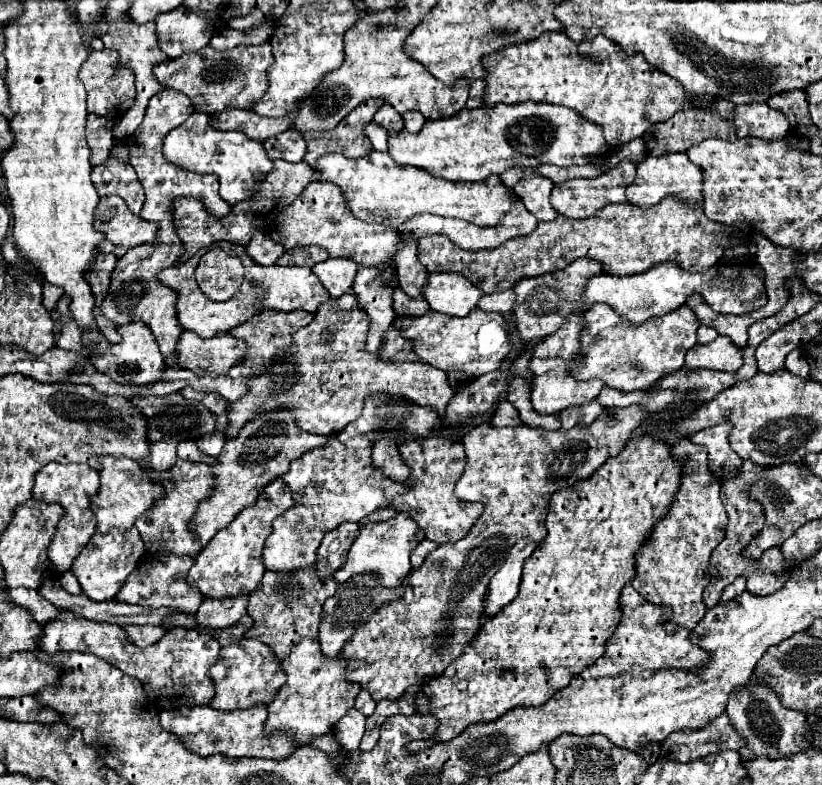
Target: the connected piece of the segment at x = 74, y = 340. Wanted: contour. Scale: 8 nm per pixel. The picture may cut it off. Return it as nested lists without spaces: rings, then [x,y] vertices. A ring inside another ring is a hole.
[[[63,295],[57,301],[57,313],[59,313],[59,319],[61,319],[61,335],[59,335],[57,345],[67,351],[81,351],[83,349],[82,335],[84,328],[71,319],[67,295]]]

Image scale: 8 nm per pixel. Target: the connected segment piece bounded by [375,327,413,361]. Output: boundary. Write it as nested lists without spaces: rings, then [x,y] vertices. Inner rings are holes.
[[[391,327],[389,329],[389,339],[385,339],[385,351],[381,355],[375,355],[375,357],[383,359],[383,361],[393,361],[395,353],[399,353],[399,351],[413,351],[411,345],[413,343],[409,343],[407,339],[403,339],[401,333],[395,327]]]

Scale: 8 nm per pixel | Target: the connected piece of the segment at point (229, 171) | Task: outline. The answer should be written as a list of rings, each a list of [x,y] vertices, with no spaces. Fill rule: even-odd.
[[[195,111],[181,127],[173,129],[165,137],[163,151],[173,165],[185,167],[189,171],[215,173],[221,183],[221,197],[231,205],[249,199],[249,195],[257,189],[257,183],[261,183],[263,175],[267,175],[273,167],[273,161],[267,157],[261,141],[251,141],[241,131],[217,131],[199,111]]]

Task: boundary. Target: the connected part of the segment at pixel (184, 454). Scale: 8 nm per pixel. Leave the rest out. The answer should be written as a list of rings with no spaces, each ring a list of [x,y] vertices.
[[[187,441],[187,443],[179,443],[177,445],[177,457],[185,459],[185,461],[201,461],[201,453],[197,449],[195,441]]]

